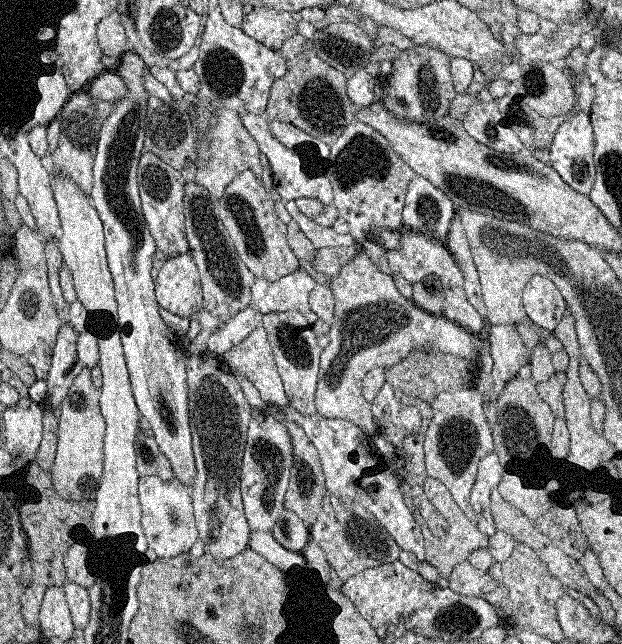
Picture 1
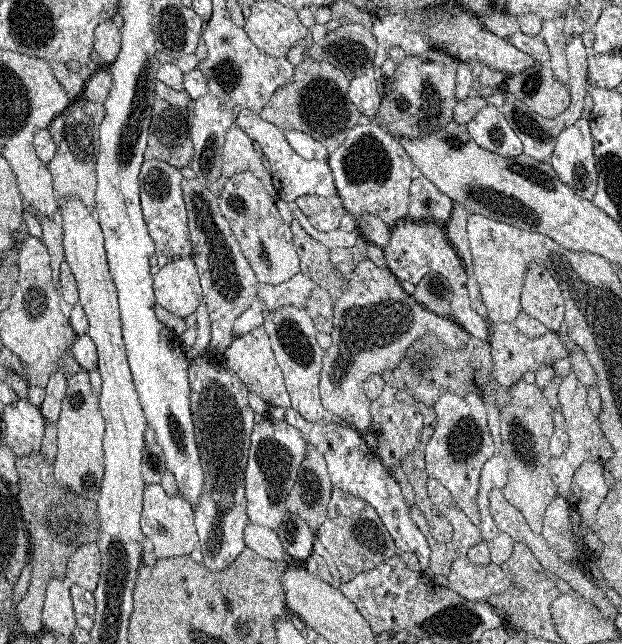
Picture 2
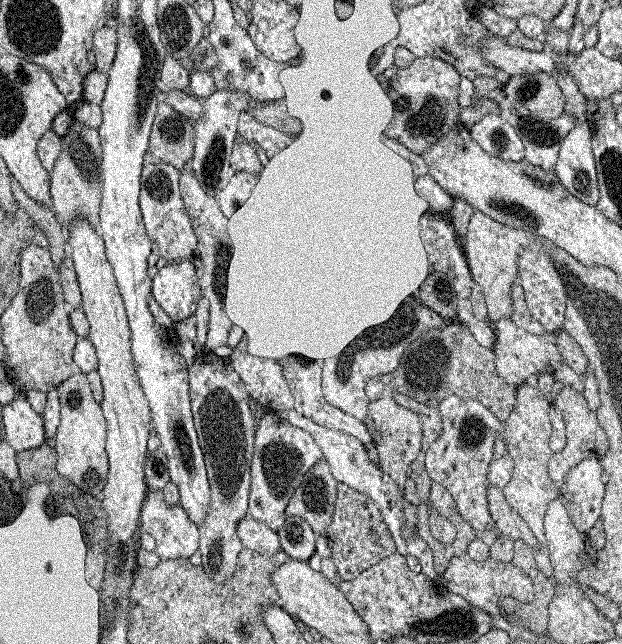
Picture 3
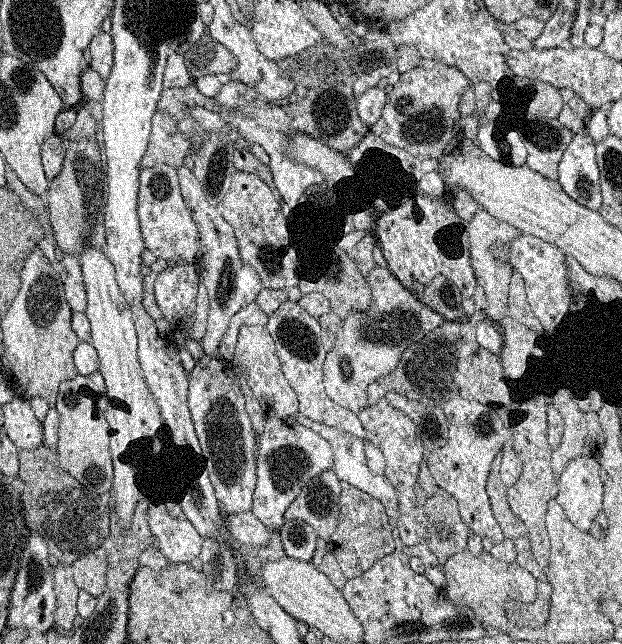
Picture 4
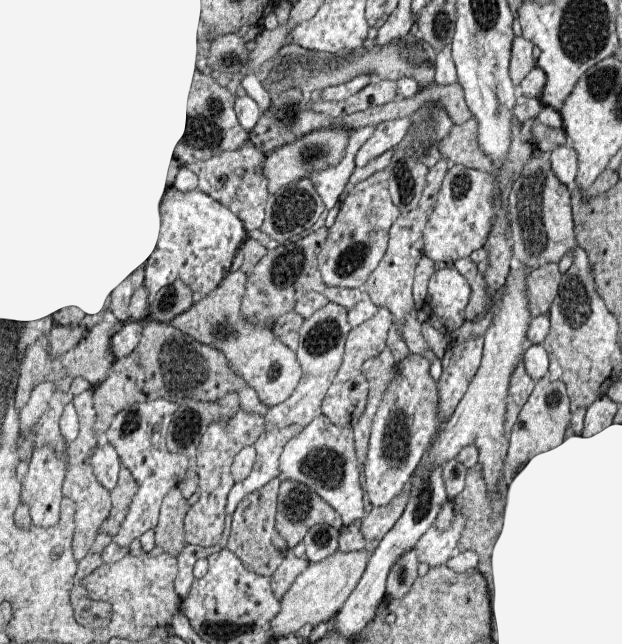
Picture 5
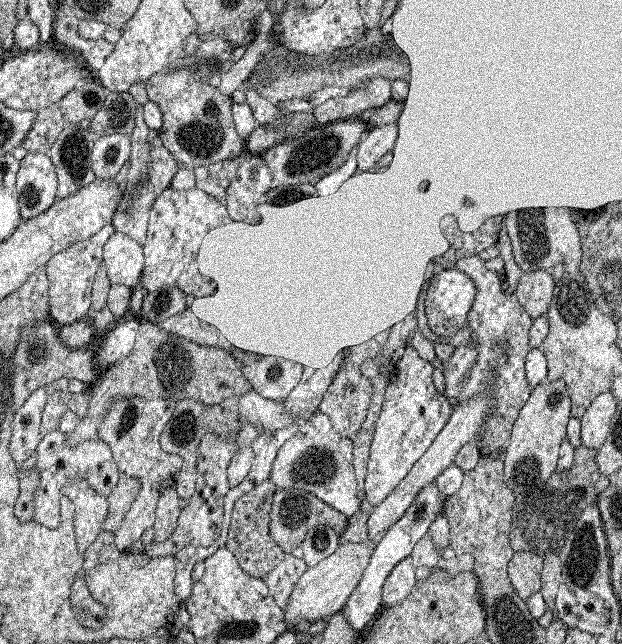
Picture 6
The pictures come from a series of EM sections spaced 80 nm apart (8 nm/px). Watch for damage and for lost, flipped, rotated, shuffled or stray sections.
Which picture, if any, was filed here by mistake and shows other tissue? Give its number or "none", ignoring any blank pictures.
none

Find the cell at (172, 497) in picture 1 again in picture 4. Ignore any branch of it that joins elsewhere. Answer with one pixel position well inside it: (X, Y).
(178, 540)

